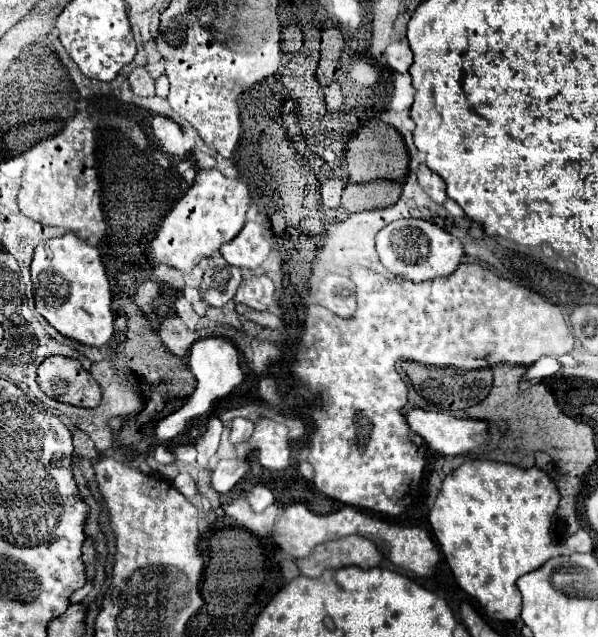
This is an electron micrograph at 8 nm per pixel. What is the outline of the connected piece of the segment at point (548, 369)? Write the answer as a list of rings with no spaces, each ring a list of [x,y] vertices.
[[[540,358],[534,366],[530,366],[528,368],[528,372],[524,374],[528,380],[534,380],[534,378],[546,378],[546,376],[552,376],[552,374],[556,374],[558,372],[558,368],[560,368],[560,364],[558,364],[558,360],[556,358]]]

